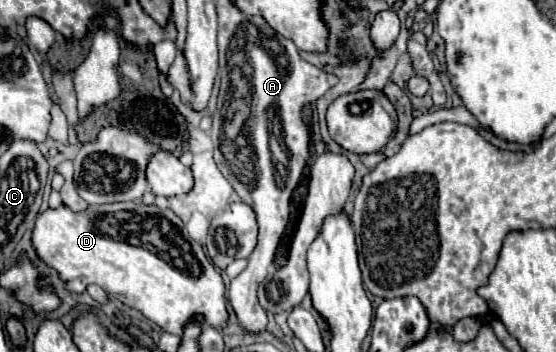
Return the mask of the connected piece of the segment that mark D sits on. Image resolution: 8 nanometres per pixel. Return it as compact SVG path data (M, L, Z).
M136 202L90 206L86 212L72 212L68 206L60 206L56 210L48 208L44 214L38 214L32 230L32 244L38 256L60 274L70 292L84 292L88 284L98 284L126 306L140 310L146 318L170 334L182 334L186 324L196 316L200 316L200 324L210 324L222 330L228 326L230 314L226 310L220 270L216 270L212 260L208 260L204 248L198 242L182 234L182 228L186 226L182 220L176 220L172 212L170 220L166 220L158 206Z

